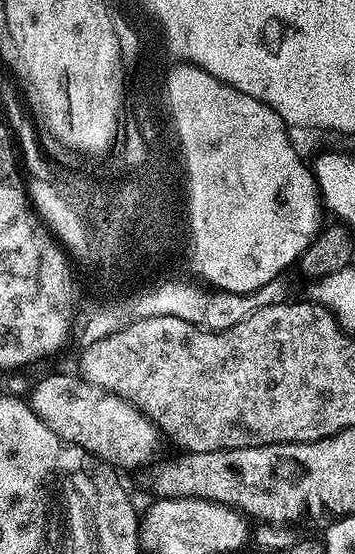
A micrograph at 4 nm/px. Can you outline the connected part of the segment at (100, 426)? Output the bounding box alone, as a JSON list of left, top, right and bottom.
[28,373,158,470]

